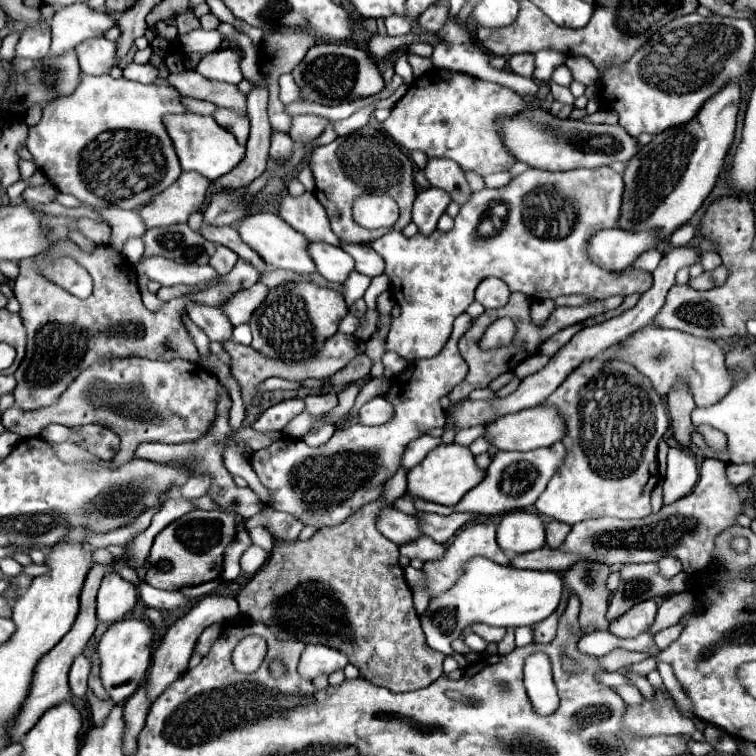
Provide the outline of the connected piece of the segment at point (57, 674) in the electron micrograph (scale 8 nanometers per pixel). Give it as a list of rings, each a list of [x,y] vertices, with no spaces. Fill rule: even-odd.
[[[93,564],[87,578],[85,578],[85,584],[83,584],[83,590],[81,590],[81,596],[79,596],[79,614],[73,622],[73,628],[63,636],[63,640],[49,652],[45,654],[37,668],[35,668],[35,676],[33,676],[33,682],[31,682],[31,690],[29,690],[29,696],[21,708],[21,714],[17,716],[13,728],[11,728],[11,742],[17,742],[23,734],[27,734],[35,722],[41,718],[41,714],[59,704],[59,702],[65,702],[65,700],[71,700],[69,696],[69,684],[67,684],[67,674],[69,674],[69,668],[73,664],[73,660],[83,654],[83,648],[87,646],[89,638],[93,636],[95,632],[95,626],[97,626],[97,618],[95,618],[95,596],[97,596],[97,590],[99,590],[99,584],[101,584],[101,578],[107,574],[107,572],[113,572],[113,568],[109,566],[103,566],[103,564]],[[101,574],[101,576],[97,576]]]

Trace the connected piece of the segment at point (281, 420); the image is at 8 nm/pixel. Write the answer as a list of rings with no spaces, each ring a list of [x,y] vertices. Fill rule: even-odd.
[[[291,398],[291,400],[283,400],[271,408],[267,408],[259,420],[253,424],[255,430],[283,430],[297,414],[301,414],[305,408],[301,398]]]

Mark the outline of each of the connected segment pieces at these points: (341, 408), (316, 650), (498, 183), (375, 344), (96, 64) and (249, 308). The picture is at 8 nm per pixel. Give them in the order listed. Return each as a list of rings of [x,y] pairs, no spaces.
[[[349,384],[347,388],[343,388],[341,392],[339,392],[339,406],[337,408],[333,408],[331,412],[329,412],[329,416],[333,418],[333,416],[345,416],[349,410],[351,410],[351,406],[353,406],[353,402],[355,402],[355,398],[357,398],[357,394],[361,392],[361,386],[359,384]]]
[[[309,644],[305,646],[301,660],[299,660],[299,674],[313,682],[317,676],[333,674],[337,670],[343,670],[347,666],[347,656],[343,652],[337,652],[333,648]]]
[[[499,172],[499,174],[489,174],[485,176],[485,188],[501,188],[505,184],[509,184],[511,176],[507,172]]]
[[[379,314],[379,322],[377,331],[366,342],[365,354],[372,360],[372,368],[370,375],[372,377],[382,377],[384,375],[384,367],[382,357],[386,353],[385,340],[389,332],[390,319]]]
[[[89,38],[75,50],[83,74],[107,74],[109,68],[115,66],[115,42],[105,38]]]
[[[255,284],[255,286],[247,288],[247,290],[235,292],[219,308],[223,310],[223,314],[229,318],[229,322],[233,326],[245,324],[249,320],[249,316],[253,314],[253,308],[257,308],[257,304],[261,304],[261,300],[265,300],[265,292],[267,292],[267,286]]]

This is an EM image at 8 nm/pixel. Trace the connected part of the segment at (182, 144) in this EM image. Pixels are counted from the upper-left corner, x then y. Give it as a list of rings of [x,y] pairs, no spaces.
[[[193,112],[165,114],[163,126],[175,146],[181,168],[199,172],[201,176],[205,176],[209,180],[217,180],[219,176],[231,172],[245,154],[245,146],[239,146],[235,136],[229,130],[221,128],[213,116],[201,116],[201,114],[193,114]]]

